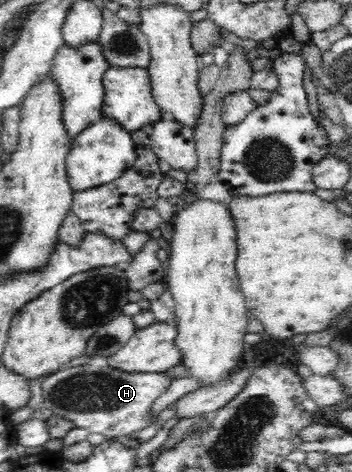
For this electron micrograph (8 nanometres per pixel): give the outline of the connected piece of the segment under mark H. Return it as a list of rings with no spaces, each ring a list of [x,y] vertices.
[[[78,365],[78,367],[63,367],[59,371],[52,373],[42,381],[43,405],[52,410],[52,413],[70,420],[75,427],[88,430],[89,433],[100,433],[106,439],[122,435],[133,436],[136,431],[142,431],[156,423],[158,416],[152,416],[152,403],[170,387],[172,377],[168,377],[164,372],[160,373],[127,373],[117,371],[109,365]]]

